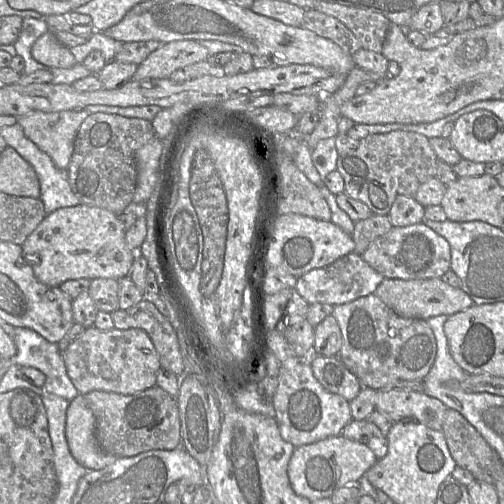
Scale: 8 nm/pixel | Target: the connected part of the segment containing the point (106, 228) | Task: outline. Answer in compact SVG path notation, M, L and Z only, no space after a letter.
M80 203L76 206L72 206L72 207L64 207L64 208L59 208L55 211L53 211L52 213L49 213L46 215L46 217L43 219L43 221L38 225L38 227L27 237L27 239L25 240L25 242L23 243L22 245L22 250L23 250L23 257L25 257L25 261L27 262L26 260L26 257L30 254L36 254L37 257L38 257L38 263L32 263L31 262L31 267L34 271L34 275L36 277L36 279L43 283L44 285L46 286L49 286L49 287L59 287L62 283L68 281L68 280L76 280L76 279L89 279L89 280L93 280L93 279L96 279L96 278L110 278L110 279L115 279L115 280L119 280L125 276L128 275L132 265L133 265L133 262L134 262L134 259L136 259L136 252L137 251L132 251L127 243L126 243L126 240L125 240L125 229L121 223L121 221L118 219L118 216L115 215L114 213L106 210L106 209L103 209L103 208L100 208L100 207L96 207L96 206L91 206L91 205L86 205L86 204L83 204L83 203Z

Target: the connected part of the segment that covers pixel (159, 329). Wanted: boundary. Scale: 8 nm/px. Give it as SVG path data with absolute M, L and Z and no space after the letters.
M142 300L128 309L112 312L111 317L116 329L138 328L145 331L158 353L161 368L177 376L185 376L177 334L153 303Z

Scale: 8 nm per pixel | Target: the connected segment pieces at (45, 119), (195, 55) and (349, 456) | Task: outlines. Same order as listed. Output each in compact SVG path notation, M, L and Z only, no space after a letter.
M86 109L33 111L17 117L17 122L27 138L47 153L59 169L67 171L78 130L88 115Z
M194 40L165 43L137 66L132 80L170 78L174 71L205 61L208 56L209 51Z
M338 435L295 447L288 463L287 473L295 493L312 501L330 498L336 490L356 484L377 460L366 444Z

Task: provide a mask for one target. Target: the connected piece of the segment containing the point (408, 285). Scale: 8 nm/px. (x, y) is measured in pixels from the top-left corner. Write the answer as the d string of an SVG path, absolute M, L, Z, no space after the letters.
M384 278L376 288L375 294L394 312L405 318L427 320L442 314L450 316L475 304L461 288L452 287L441 278L412 280Z

